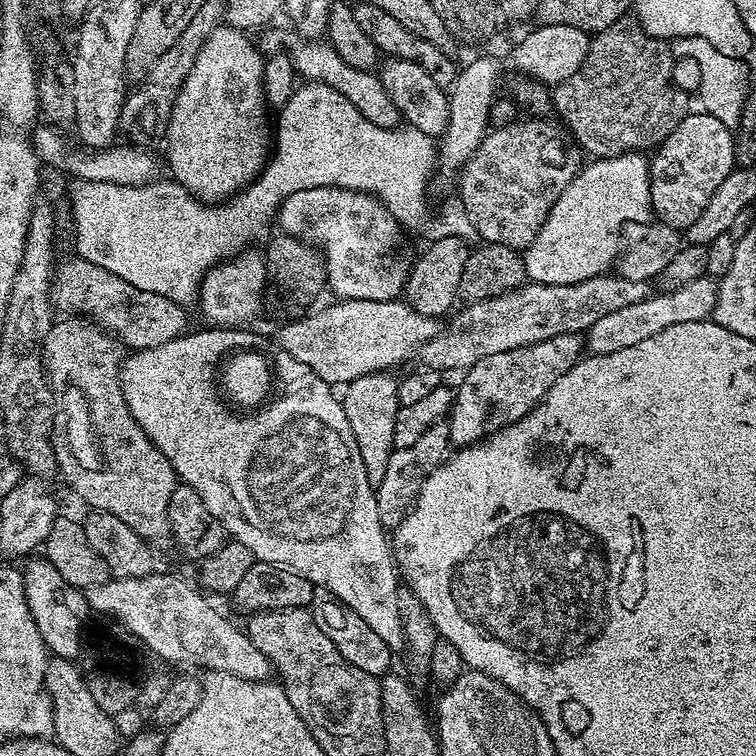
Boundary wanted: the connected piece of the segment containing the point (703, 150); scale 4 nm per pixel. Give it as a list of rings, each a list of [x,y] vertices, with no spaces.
[[[692,110],[655,149],[650,160],[652,215],[659,223],[686,230],[706,210],[714,190],[722,186],[726,174],[737,167],[734,158],[733,129],[727,128],[709,112]]]

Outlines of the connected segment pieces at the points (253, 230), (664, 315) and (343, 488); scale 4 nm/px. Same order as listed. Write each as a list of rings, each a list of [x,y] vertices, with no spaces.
[[[312,82],[307,87],[308,92],[303,86],[297,87],[293,91],[291,98],[285,102],[283,108],[279,109],[277,116],[280,117],[274,120],[274,143],[270,148],[268,163],[264,165],[264,169],[261,170],[259,176],[252,183],[240,189],[235,196],[230,196],[221,203],[211,205],[205,201],[197,200],[181,184],[175,183],[168,178],[158,181],[157,184],[154,184],[155,182],[147,182],[134,185],[118,185],[114,182],[77,179],[73,183],[72,193],[67,193],[66,196],[66,199],[72,204],[71,231],[74,235],[76,234],[75,255],[81,260],[89,260],[106,270],[110,270],[114,274],[118,274],[122,278],[126,278],[126,282],[130,282],[130,286],[138,286],[138,290],[150,290],[150,294],[158,294],[162,298],[170,298],[175,304],[188,306],[191,300],[193,303],[199,297],[200,283],[204,281],[204,276],[215,264],[219,264],[225,258],[231,258],[245,251],[249,246],[255,245],[252,244],[255,240],[264,242],[269,239],[270,233],[274,228],[274,213],[284,199],[290,198],[290,194],[294,194],[298,190],[314,190],[318,186],[338,186],[339,188],[349,188],[350,190],[358,190],[359,192],[369,192],[369,194],[377,196],[385,204],[390,210],[390,214],[394,214],[396,220],[407,222],[407,220],[422,219],[428,212],[428,183],[432,180],[432,171],[437,171],[438,168],[438,148],[434,143],[433,137],[422,134],[422,130],[411,126],[397,126],[395,128],[374,126],[374,122],[366,122],[366,118],[362,118],[362,114],[357,108],[349,100],[342,98],[342,94],[338,94],[330,86]]]
[[[705,274],[694,278],[694,282],[686,282],[686,286],[678,286],[671,290],[660,290],[660,293],[649,294],[642,302],[634,302],[634,306],[622,306],[622,310],[598,318],[594,326],[586,333],[586,348],[591,355],[610,354],[614,350],[622,350],[626,346],[634,346],[634,342],[642,342],[642,338],[650,338],[658,334],[666,326],[674,326],[678,322],[698,322],[711,317],[716,305],[717,281]]]
[[[204,326],[201,332],[192,331],[185,331],[183,336],[174,338],[170,342],[162,342],[162,346],[142,348],[125,355],[124,362],[120,366],[120,385],[130,414],[134,414],[138,426],[142,426],[142,430],[148,435],[150,442],[154,442],[154,446],[158,446],[158,450],[162,450],[162,454],[166,454],[177,477],[183,483],[189,484],[198,494],[198,498],[202,498],[202,502],[206,502],[206,510],[210,510],[210,514],[214,514],[214,518],[218,518],[218,522],[222,522],[225,533],[231,539],[237,540],[251,550],[259,563],[276,564],[280,568],[288,568],[309,580],[316,588],[330,590],[330,594],[334,594],[342,603],[350,606],[350,610],[354,610],[358,614],[358,618],[362,618],[362,622],[366,622],[366,626],[370,626],[370,630],[374,630],[374,634],[378,634],[378,638],[382,638],[382,642],[386,642],[388,648],[403,649],[405,643],[402,634],[402,618],[398,614],[398,590],[402,587],[402,580],[398,575],[396,562],[392,555],[389,533],[378,518],[376,490],[366,474],[362,454],[358,454],[358,442],[354,442],[354,430],[350,430],[350,422],[346,422],[346,410],[341,397],[337,393],[335,396],[332,393],[335,392],[333,385],[318,378],[318,374],[314,374],[314,370],[310,370],[310,366],[306,366],[306,362],[298,362],[298,358],[277,351],[275,353],[276,361],[284,368],[285,394],[282,398],[278,398],[275,407],[267,411],[265,416],[257,417],[253,421],[239,419],[234,414],[226,414],[219,402],[213,400],[212,375],[216,372],[220,360],[228,352],[235,352],[246,346],[263,349],[266,343],[258,333],[248,332],[252,330],[244,328]]]

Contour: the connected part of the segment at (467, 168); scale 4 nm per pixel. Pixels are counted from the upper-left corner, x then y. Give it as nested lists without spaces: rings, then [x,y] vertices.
[[[519,118],[510,125],[491,129],[478,150],[458,173],[458,199],[474,226],[476,236],[483,243],[501,244],[517,250],[528,248],[530,242],[538,238],[538,230],[542,230],[542,222],[546,222],[554,202],[558,202],[558,194],[562,194],[562,190],[570,186],[570,182],[582,167],[581,153],[577,145],[559,123],[556,125],[548,120],[532,119],[536,118]]]

